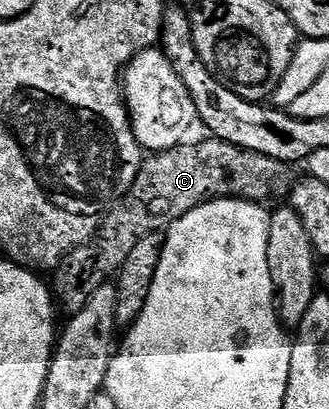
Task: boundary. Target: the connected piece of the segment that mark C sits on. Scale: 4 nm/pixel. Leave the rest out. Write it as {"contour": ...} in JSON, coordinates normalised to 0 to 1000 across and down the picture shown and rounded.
{"contour":[[[641,333],[623,335],[623,340],[623,347],[574,345],[523,367],[465,374],[459,381],[441,384],[438,401],[429,406],[386,484],[362,509],[343,513],[319,533],[301,575],[258,601],[246,601],[234,619],[216,623],[195,648],[155,672],[152,707],[179,756],[191,765],[198,758],[198,770],[216,773],[249,763],[249,753],[261,753],[274,724],[286,724],[286,714],[298,714],[298,704],[319,699],[331,682],[365,667],[383,631],[407,609],[407,597],[435,579],[508,565],[511,555],[529,550],[544,533],[565,528],[565,518],[602,509],[617,494],[647,484],[723,484],[748,494],[802,499],[812,496],[809,489],[824,474],[845,472],[851,462],[866,452],[869,460],[891,443],[888,425],[875,418],[884,416],[878,399],[848,396],[821,381],[796,381],[784,372],[739,367],[711,352],[687,352]]]}

